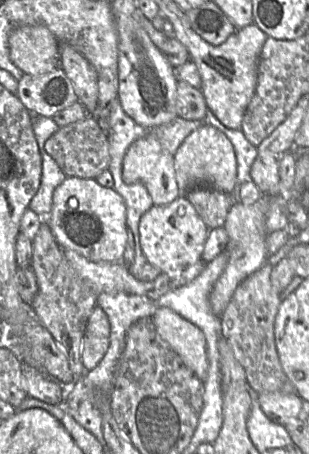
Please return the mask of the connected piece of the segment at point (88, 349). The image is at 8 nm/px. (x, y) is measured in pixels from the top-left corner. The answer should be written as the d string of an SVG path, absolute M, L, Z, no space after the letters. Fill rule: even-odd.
M96 305L88 318L82 346L86 370L94 369L104 357L110 342L110 323L107 314Z

